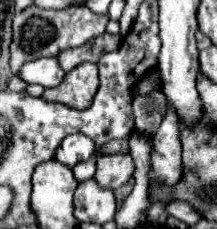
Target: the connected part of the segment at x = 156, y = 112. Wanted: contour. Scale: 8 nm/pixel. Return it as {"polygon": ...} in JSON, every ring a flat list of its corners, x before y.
{"polygon":[[159,91,137,95,133,99,133,121,135,129,153,135,157,127,161,125,161,119,165,115,165,95]]}

